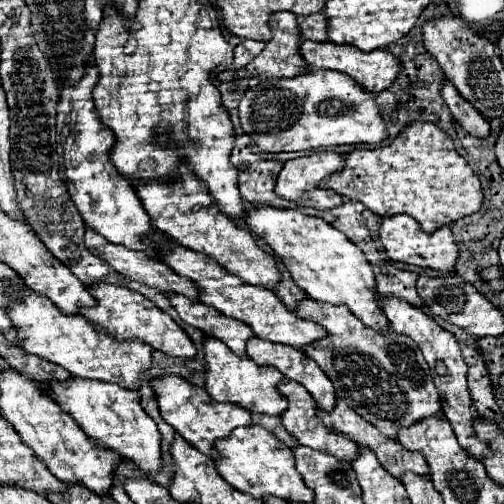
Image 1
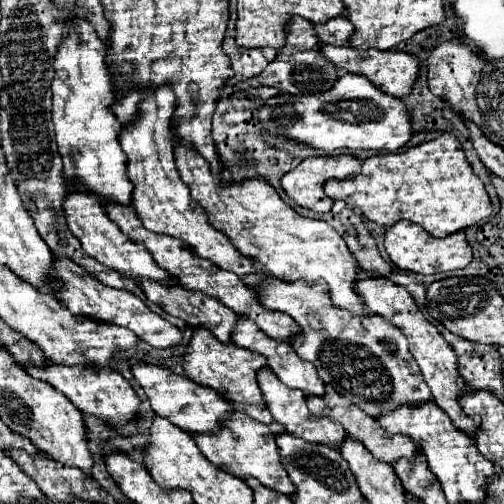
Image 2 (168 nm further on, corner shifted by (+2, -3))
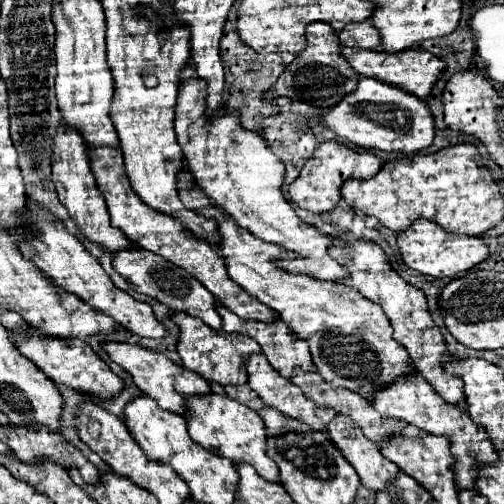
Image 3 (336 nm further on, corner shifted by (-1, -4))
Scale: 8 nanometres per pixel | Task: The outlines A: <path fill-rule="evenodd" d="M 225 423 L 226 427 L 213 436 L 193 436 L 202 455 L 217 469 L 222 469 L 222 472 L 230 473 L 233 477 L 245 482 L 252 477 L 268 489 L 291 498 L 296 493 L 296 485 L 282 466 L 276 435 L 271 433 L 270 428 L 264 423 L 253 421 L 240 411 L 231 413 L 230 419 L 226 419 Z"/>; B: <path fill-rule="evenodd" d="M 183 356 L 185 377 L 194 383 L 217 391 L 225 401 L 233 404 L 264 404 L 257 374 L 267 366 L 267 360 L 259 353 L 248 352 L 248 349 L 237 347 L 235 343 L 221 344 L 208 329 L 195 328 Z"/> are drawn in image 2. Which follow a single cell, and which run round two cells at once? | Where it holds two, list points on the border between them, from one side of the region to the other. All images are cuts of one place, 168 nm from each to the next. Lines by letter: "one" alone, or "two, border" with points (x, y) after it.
A: one
B: one

